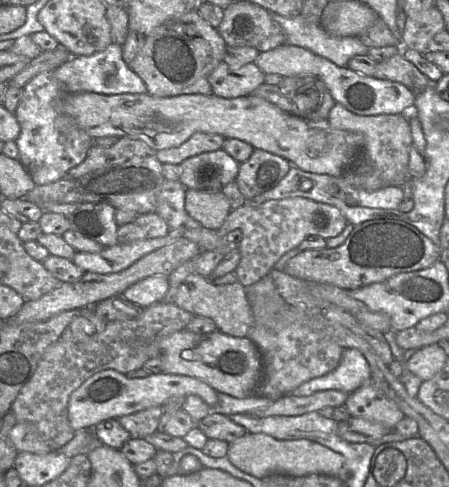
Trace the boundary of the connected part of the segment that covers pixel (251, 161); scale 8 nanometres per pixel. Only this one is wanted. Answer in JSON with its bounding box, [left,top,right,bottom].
[236,149,291,200]

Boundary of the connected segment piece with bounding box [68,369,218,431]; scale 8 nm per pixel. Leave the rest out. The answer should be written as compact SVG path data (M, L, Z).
M106 369L93 374L70 395L69 422L78 431L109 418L118 419L152 407L163 407L172 398L186 398L189 395L199 396L210 407L214 407L218 400L218 392L214 388L191 376L160 372L146 377L130 378L116 370Z

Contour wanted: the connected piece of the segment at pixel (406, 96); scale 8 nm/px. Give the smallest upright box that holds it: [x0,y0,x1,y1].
[254,44,415,116]

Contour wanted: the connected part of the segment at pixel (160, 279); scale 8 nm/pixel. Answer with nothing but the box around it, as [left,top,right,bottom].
[122,274,169,308]

